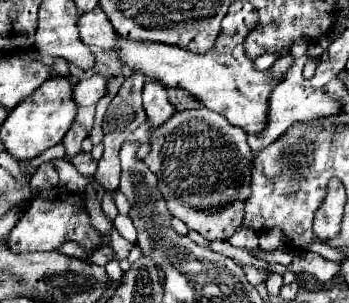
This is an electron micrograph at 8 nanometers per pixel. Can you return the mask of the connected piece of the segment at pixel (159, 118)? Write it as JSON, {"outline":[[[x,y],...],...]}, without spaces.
{"outline":[[[147,80],[143,88],[143,104],[151,126],[161,126],[175,114],[175,106],[169,102],[167,88],[159,84],[159,80]]]}

